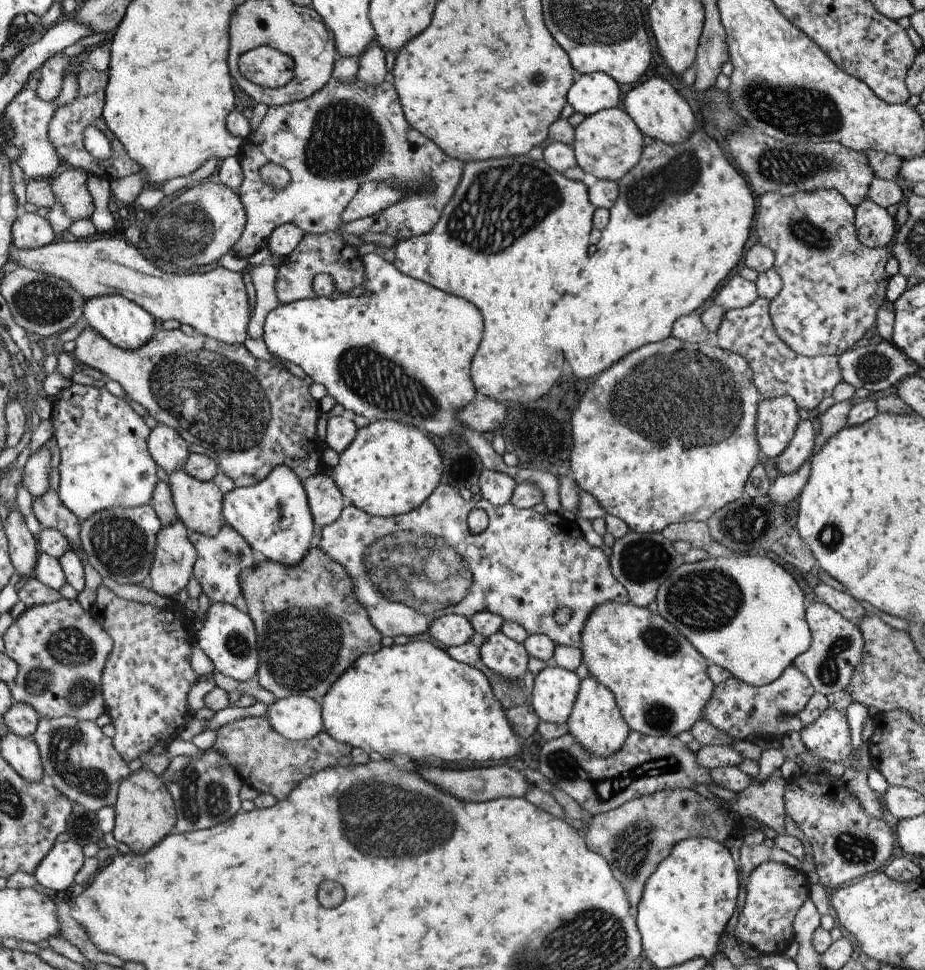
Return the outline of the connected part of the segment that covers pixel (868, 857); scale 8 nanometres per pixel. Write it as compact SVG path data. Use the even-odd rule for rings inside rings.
M800 775L794 780L788 780L784 790L783 800L785 812L802 830L804 836L810 842L812 858L816 863L816 872L820 877L820 885L826 890L836 889L841 884L846 884L854 878L865 877L877 872L884 862L892 855L894 842L896 843L896 832L888 826L884 820L870 816L860 804L860 800L848 790L845 782L838 779L830 784L823 784L816 780L811 782L806 776Z

